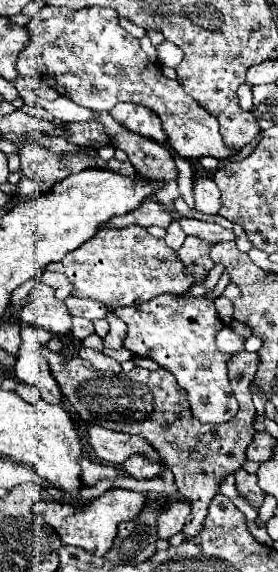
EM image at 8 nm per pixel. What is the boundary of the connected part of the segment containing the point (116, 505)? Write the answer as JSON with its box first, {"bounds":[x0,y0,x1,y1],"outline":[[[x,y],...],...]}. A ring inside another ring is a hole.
{"bounds":[33,488,145,556],"outline":[[[111,488],[99,498],[93,498],[85,506],[73,506],[67,502],[37,502],[33,506],[33,512],[41,516],[49,526],[53,526],[61,538],[63,544],[69,546],[81,546],[87,552],[95,556],[103,556],[117,534],[117,526],[129,518],[135,518],[141,512],[141,506],[145,506],[145,494],[143,492],[133,492],[127,488]]]}

